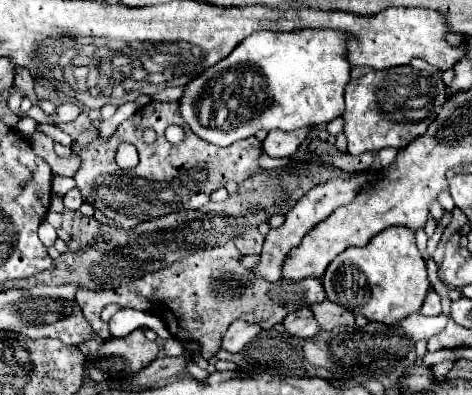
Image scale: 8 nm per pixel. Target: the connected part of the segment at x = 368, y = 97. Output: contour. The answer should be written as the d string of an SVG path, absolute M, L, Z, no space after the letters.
M356 66L352 70L352 80L344 90L344 134L348 138L348 152L378 152L388 146L402 150L408 140L422 136L428 130L446 102L446 90L438 72L416 70L412 66L394 66L388 70Z

